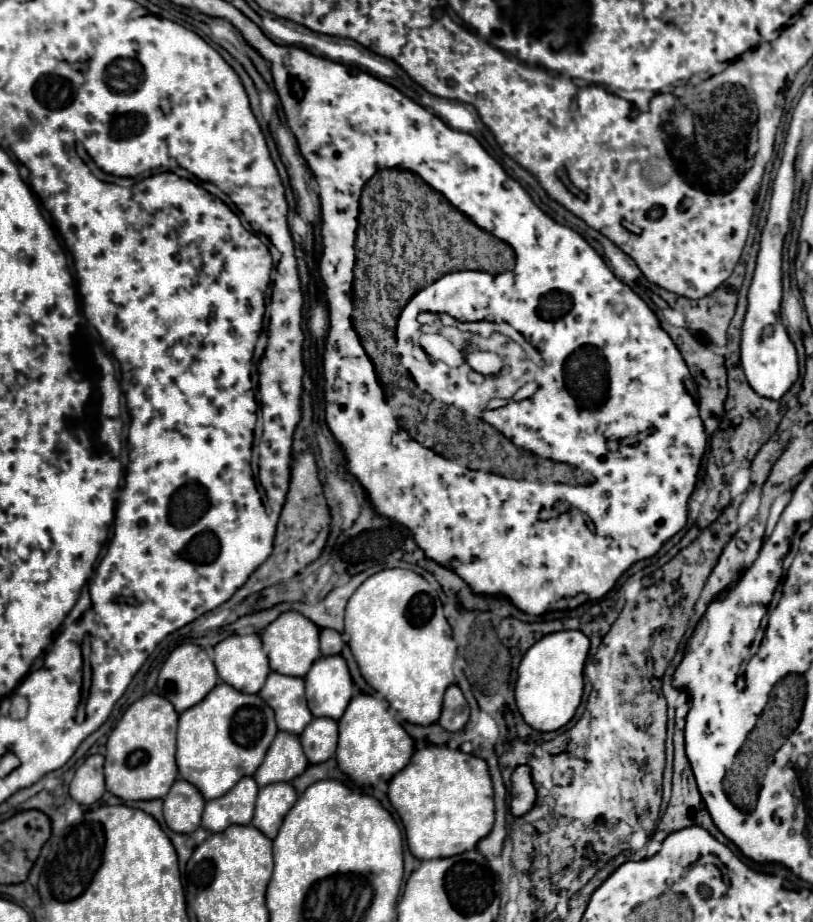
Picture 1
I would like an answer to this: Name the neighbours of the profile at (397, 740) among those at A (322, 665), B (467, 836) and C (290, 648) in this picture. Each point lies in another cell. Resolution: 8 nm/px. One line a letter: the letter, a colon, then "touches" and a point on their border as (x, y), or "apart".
A: touches (346, 705)
B: touches (406, 763)
C: apart

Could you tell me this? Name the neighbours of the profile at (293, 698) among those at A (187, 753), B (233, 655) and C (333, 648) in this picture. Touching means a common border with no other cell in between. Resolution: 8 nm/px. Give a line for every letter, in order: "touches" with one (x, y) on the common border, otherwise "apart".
A: touches (271, 710)
B: touches (264, 681)
C: apart

